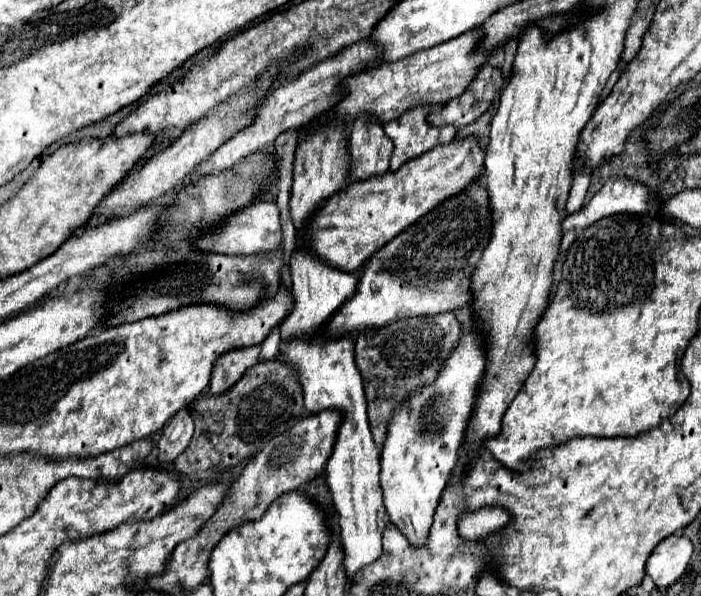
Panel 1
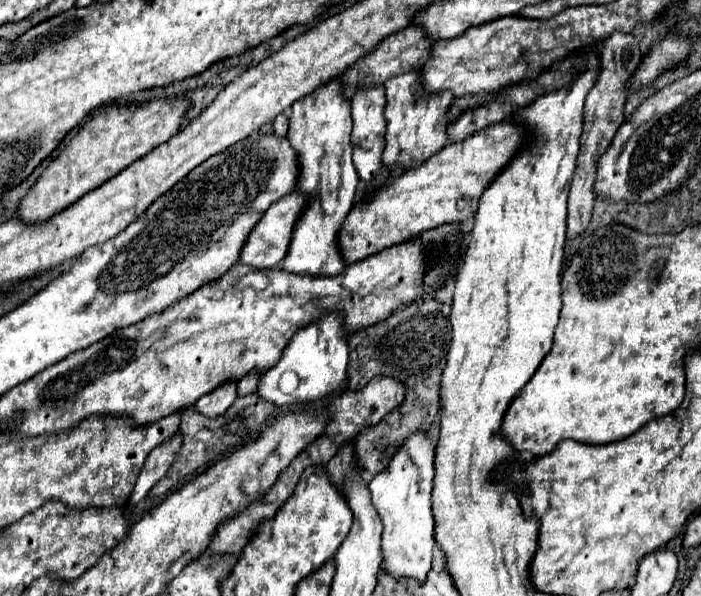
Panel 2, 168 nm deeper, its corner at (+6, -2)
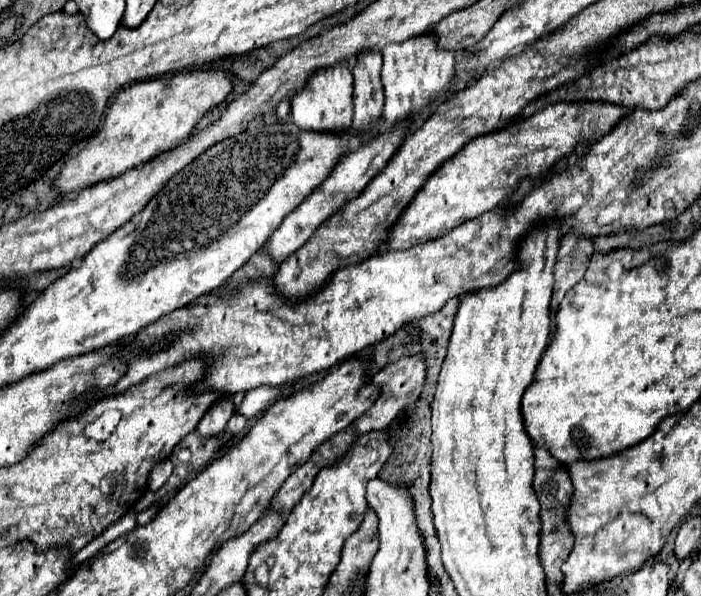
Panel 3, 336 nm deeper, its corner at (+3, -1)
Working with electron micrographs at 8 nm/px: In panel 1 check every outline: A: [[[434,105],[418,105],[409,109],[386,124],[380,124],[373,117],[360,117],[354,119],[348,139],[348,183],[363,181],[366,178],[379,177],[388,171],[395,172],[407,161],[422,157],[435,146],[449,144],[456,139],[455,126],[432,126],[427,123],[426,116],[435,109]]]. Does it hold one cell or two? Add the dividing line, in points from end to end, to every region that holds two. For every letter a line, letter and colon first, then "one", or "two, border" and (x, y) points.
A: two, border (382, 125), (384, 133), (393, 144), (389, 156), (390, 170)

